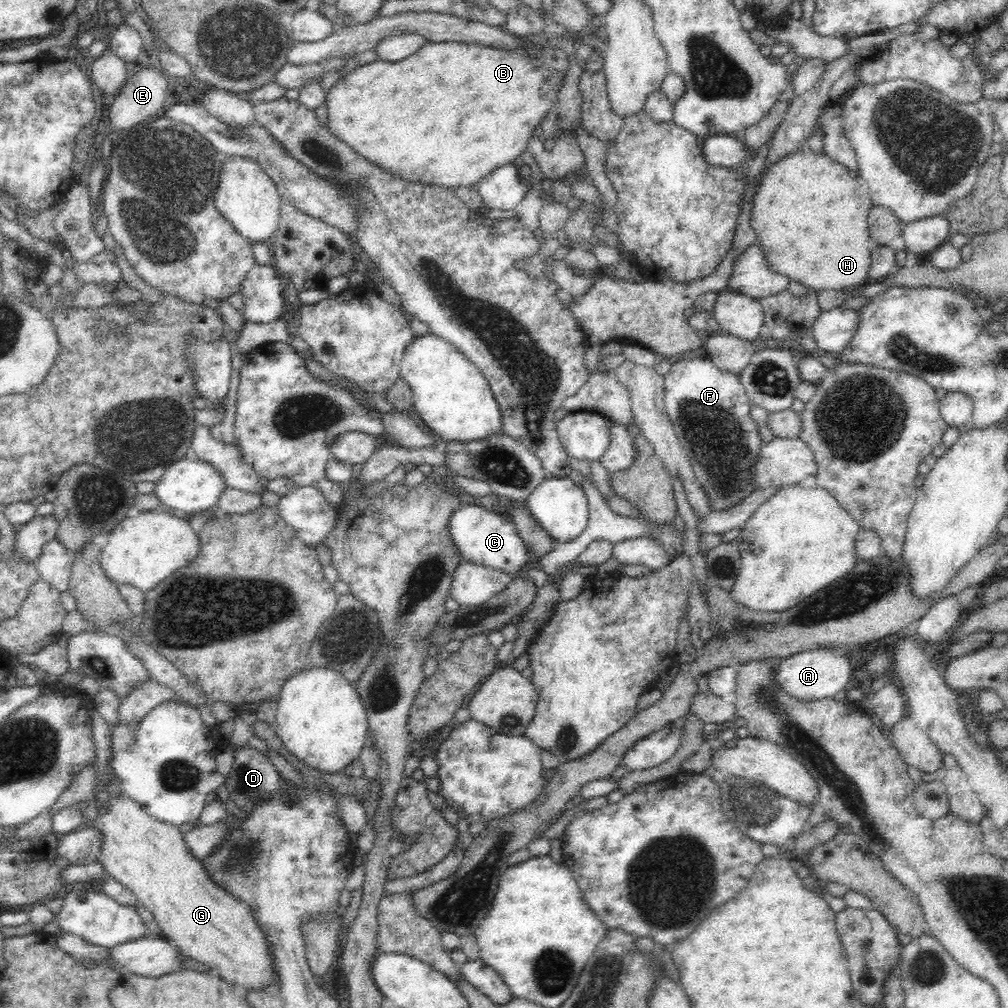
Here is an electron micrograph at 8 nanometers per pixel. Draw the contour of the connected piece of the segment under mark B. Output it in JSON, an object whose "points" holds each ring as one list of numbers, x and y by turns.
{"points":[[442,41,442,42,425,42,417,53,411,54,408,58,398,62,386,62,377,60,371,64,358,66,352,72,338,79,332,88,328,90,325,98,325,104,328,114,327,127,334,137,344,141,354,153,362,156,366,161,379,166,380,169,390,173,390,175,408,181,410,183,420,183,422,185,434,185,443,189,454,189,461,187,472,187,481,178,487,174,493,173,494,170,512,163,526,149,526,144,542,116,557,103,557,94,560,90,560,80,565,77,569,68,569,61,566,59,565,52,562,49,545,48,542,46,537,57,530,57,524,49,508,51,496,49,482,44]]}

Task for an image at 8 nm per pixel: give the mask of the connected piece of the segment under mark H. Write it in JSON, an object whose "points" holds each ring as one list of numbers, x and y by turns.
{"points":[[804,146,803,148,794,150,792,154,786,154,784,158,778,158,778,162,774,162,772,166,768,166,764,170,764,174,761,174,756,179,756,190,754,190,754,198,752,198,752,206,750,208,750,222,752,223,752,228,756,231,756,244,762,249,762,253,765,255,766,261,773,272,782,274,790,280,800,282,811,290,814,290,814,292,821,290,842,291,862,286,869,280,868,272,870,271,871,264,871,249,874,244,868,234,867,218,872,207,873,204,871,203,869,193,864,194,864,192,860,191,858,174,854,174,845,166,835,162,833,158,829,158,824,152,811,150]]}

